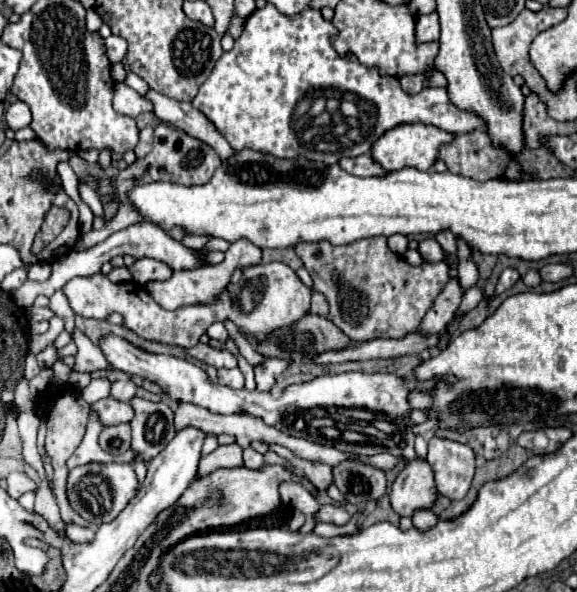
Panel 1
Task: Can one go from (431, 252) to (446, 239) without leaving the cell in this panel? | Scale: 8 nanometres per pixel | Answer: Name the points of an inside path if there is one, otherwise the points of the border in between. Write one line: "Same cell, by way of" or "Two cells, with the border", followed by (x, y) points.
Two cells, with the border (435, 238), (439, 242), (439, 245), (442, 246), (442, 248), (444, 249), (444, 252), (446, 252), (447, 254), (448, 259), (446, 261)

